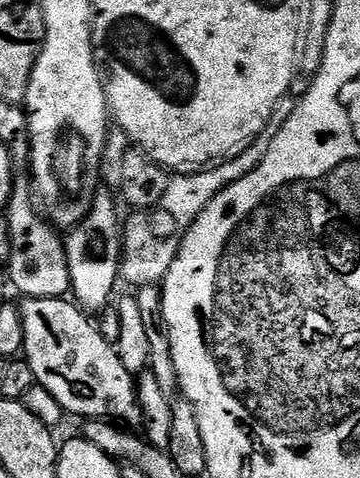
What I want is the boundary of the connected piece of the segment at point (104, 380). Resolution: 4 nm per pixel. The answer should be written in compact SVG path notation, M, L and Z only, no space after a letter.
M30 297L20 302L19 308L23 315L24 360L29 362L31 371L35 371L37 384L51 391L51 395L55 395L55 400L58 401L62 411L66 414L74 413L77 417L85 417L84 419L108 419L129 427L141 421L134 374L129 373L127 367L123 367L114 345L103 339L96 324L92 320L88 321L85 318L88 316L72 300L60 297L51 299Z

